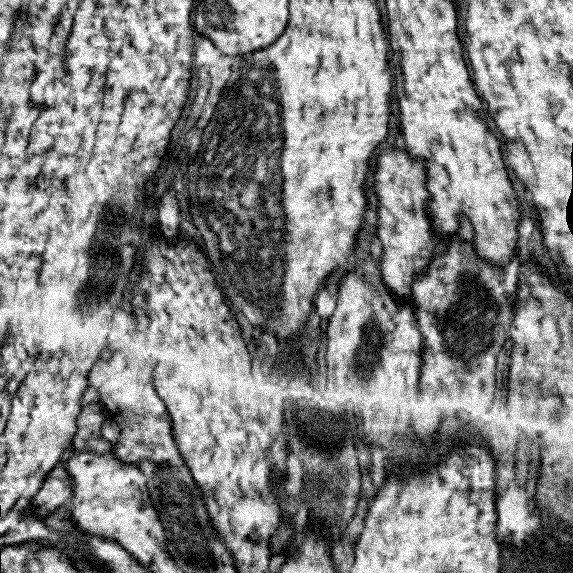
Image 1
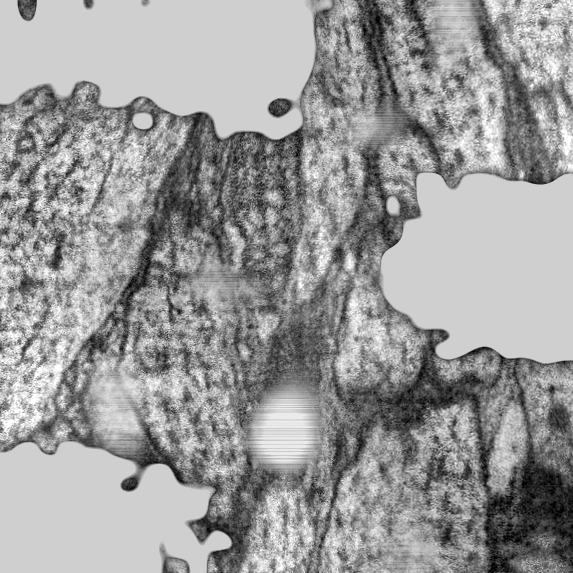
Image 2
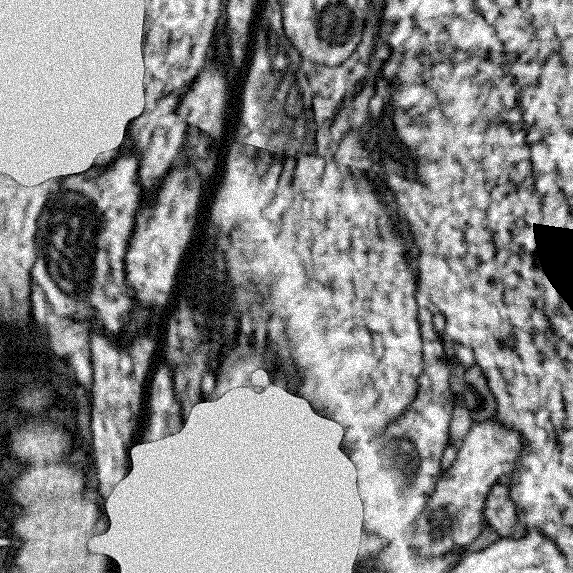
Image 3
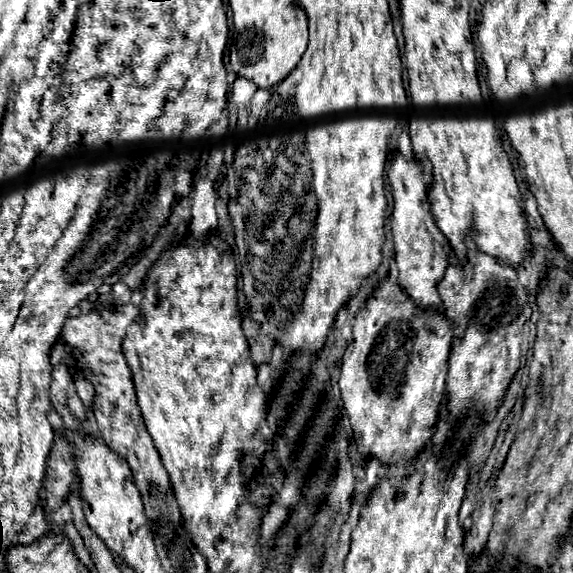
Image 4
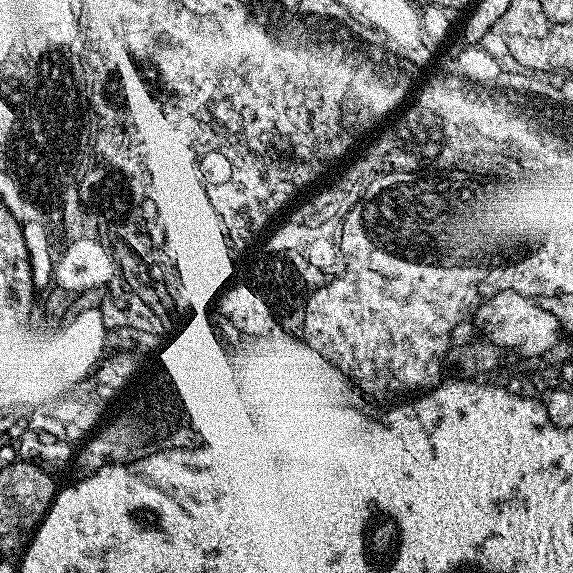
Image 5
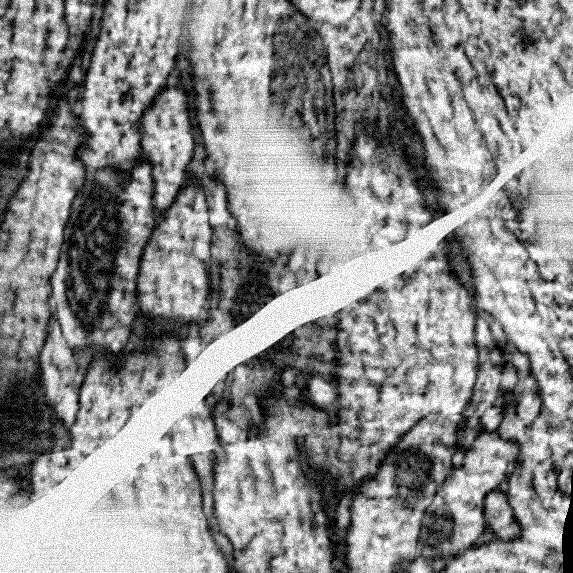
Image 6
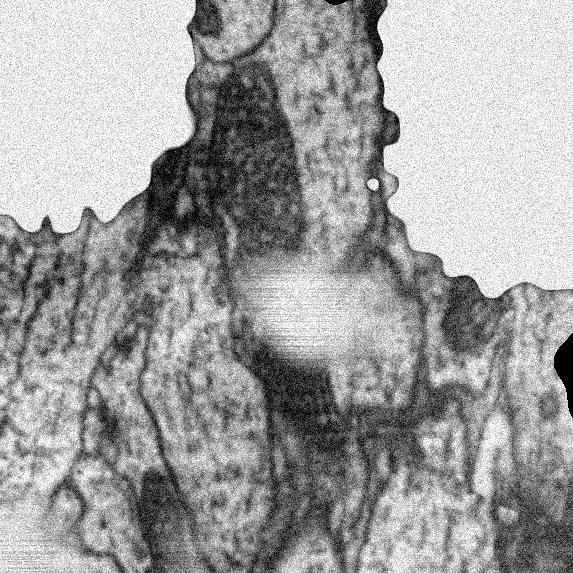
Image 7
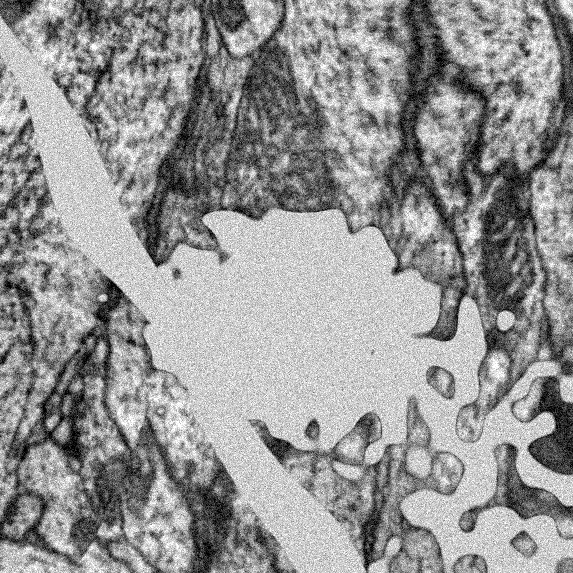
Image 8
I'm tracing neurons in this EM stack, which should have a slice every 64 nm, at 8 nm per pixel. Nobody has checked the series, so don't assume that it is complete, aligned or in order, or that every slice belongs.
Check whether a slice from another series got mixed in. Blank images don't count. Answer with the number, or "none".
5

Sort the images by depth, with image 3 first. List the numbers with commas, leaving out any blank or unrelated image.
3, 6, 8, 2, 7, 1, 4

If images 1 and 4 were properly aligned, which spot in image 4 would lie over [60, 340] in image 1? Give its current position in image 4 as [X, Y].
[31, 295]

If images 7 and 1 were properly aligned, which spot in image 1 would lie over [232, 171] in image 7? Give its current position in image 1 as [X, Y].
[215, 170]

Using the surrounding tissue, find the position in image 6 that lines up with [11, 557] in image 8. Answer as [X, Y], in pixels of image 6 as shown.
[513, 557]

